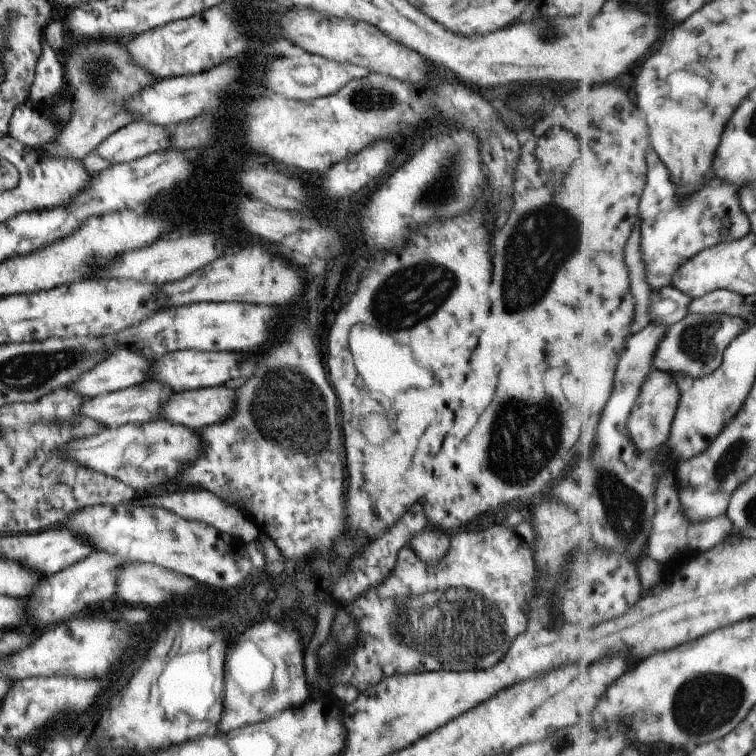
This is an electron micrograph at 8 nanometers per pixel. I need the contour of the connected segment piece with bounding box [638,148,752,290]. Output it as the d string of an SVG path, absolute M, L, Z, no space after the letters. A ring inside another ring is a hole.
M649 148L648 152L646 189L642 194L638 218L641 221L643 230L643 235L641 236L643 262L648 268L648 281L653 290L655 290L655 288L660 289L671 285L680 268L687 260L697 256L701 250L724 242L733 242L749 235L752 232L752 224L749 215L742 207L739 187L723 180L721 177L713 176L713 178L708 179L711 184L705 184L703 190L699 190L699 194L693 194L693 196L685 198L678 192L677 185L672 181L667 166L661 162L661 157L657 156L657 152L653 148Z

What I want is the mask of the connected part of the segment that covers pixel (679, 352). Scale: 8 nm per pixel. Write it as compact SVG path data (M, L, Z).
M689 313L683 320L671 325L667 334L663 337L663 342L659 345L658 354L653 358L653 364L659 370L673 375L687 375L697 380L714 373L724 361L724 354L730 344L740 338L746 330L750 329L750 324L744 318L732 317L728 314L709 314Z

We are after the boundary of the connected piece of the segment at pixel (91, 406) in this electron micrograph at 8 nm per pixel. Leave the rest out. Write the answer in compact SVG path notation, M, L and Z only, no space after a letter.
M145 381L141 385L84 400L80 413L86 417L95 419L100 426L111 428L128 423L146 423L159 419L160 408L173 394L175 392L159 381Z

